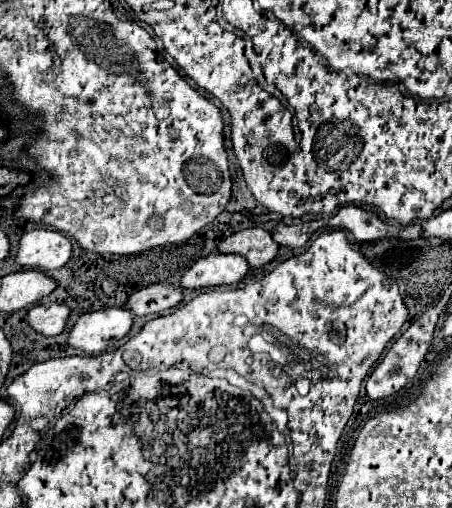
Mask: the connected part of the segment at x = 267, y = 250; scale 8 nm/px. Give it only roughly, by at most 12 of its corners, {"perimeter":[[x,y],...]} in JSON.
{"perimeter":[[263,228],[241,230],[219,244],[243,254],[251,268],[277,256],[277,242]]}

